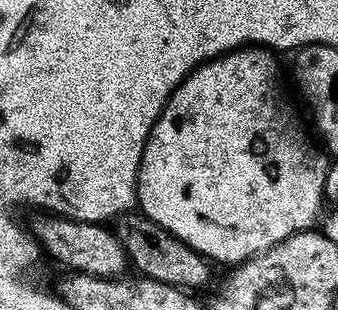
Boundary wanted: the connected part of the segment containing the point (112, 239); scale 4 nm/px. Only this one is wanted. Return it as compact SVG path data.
M37 213L27 230L46 256L58 259L70 272L82 271L95 277L116 279L126 274L127 258L123 245L108 226L99 223L84 223L52 213Z

